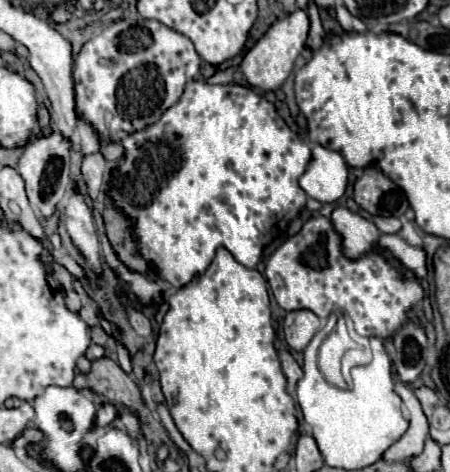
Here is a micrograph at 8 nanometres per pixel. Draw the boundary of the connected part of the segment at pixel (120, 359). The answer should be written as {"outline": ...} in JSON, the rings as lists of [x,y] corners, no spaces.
{"outline":[[[118,345],[118,347],[116,347],[116,363],[118,363],[126,373],[132,373],[130,355],[128,355],[128,351],[126,351],[122,345]]]}

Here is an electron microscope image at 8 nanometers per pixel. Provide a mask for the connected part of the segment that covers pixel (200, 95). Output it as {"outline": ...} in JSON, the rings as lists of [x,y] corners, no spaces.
{"outline":[[[206,79],[188,81],[182,99],[174,107],[170,107],[158,123],[154,123],[154,125],[150,125],[150,127],[146,127],[138,133],[124,135],[122,145],[126,147],[126,161],[118,165],[120,173],[114,179],[106,179],[106,185],[110,187],[108,193],[114,199],[114,203],[118,207],[122,207],[124,213],[130,215],[136,221],[134,233],[138,235],[142,257],[152,261],[152,265],[156,265],[160,269],[160,275],[166,281],[170,281],[176,289],[188,285],[194,275],[204,273],[220,247],[226,247],[240,265],[244,265],[248,269],[256,269],[264,245],[270,243],[274,237],[282,235],[288,229],[290,221],[306,205],[306,193],[300,189],[298,179],[306,171],[306,165],[310,165],[310,147],[306,143],[302,143],[296,133],[290,131],[290,127],[284,123],[282,117],[278,117],[274,105],[270,101],[266,101],[260,93],[256,93],[254,89],[244,87],[244,85],[212,85]]]}

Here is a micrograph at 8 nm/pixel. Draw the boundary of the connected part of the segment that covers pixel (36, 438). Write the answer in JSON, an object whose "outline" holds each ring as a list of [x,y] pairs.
{"outline":[[[30,425],[16,441],[14,441],[14,445],[12,447],[16,447],[16,449],[22,449],[22,447],[26,447],[26,445],[30,445],[30,443],[42,443],[46,439],[46,435],[38,429],[38,427],[34,427],[34,425]]]}

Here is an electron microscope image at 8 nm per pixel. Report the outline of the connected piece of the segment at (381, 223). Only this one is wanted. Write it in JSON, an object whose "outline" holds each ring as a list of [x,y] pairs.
{"outline":[[[374,217],[374,223],[382,233],[398,233],[402,229],[400,219],[396,217]]]}

